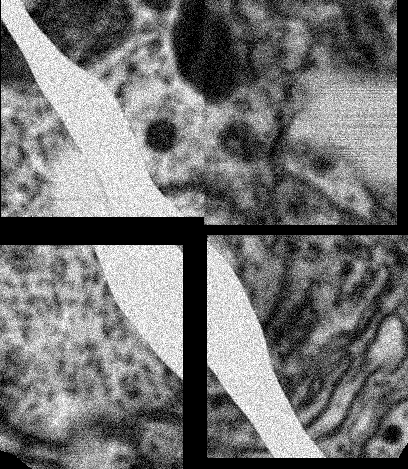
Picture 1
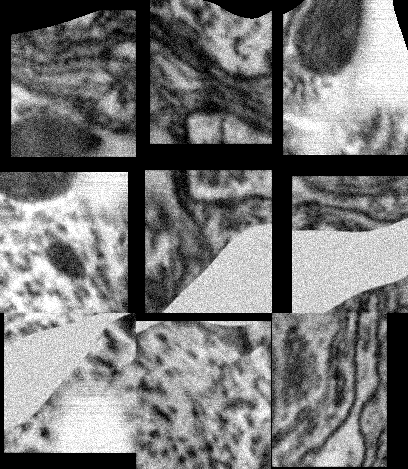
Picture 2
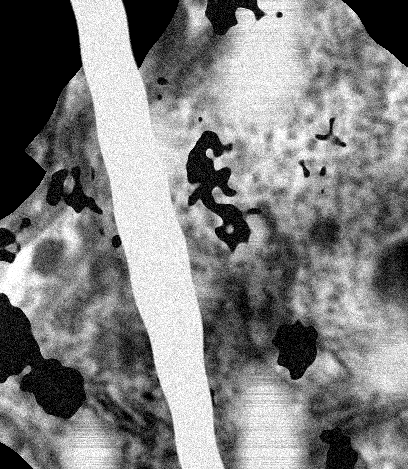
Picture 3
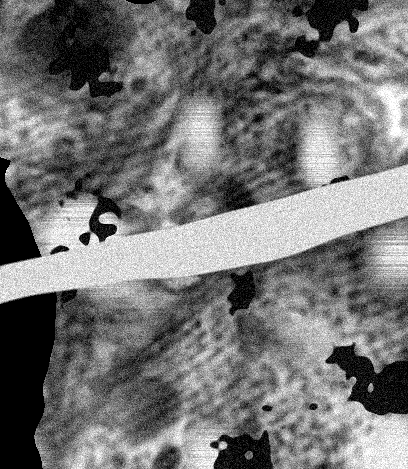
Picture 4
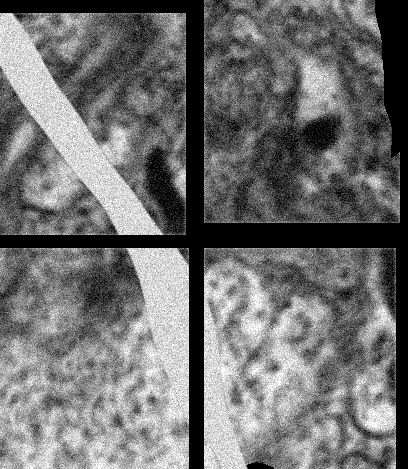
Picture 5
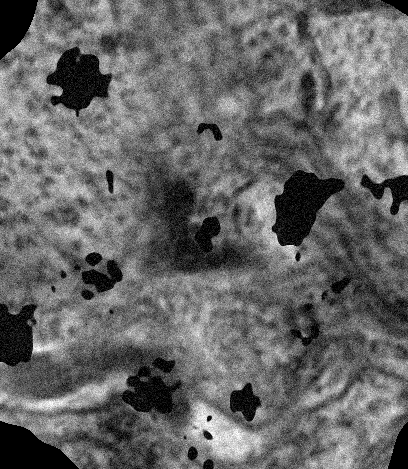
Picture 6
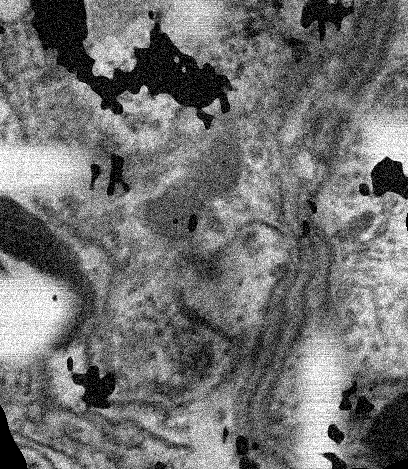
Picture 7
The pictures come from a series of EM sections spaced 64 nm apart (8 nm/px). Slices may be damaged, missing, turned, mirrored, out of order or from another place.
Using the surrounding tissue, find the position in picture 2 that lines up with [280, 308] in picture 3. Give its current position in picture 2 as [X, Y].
[174, 266]

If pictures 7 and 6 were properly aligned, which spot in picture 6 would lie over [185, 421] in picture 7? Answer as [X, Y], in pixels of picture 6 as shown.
[333, 368]

